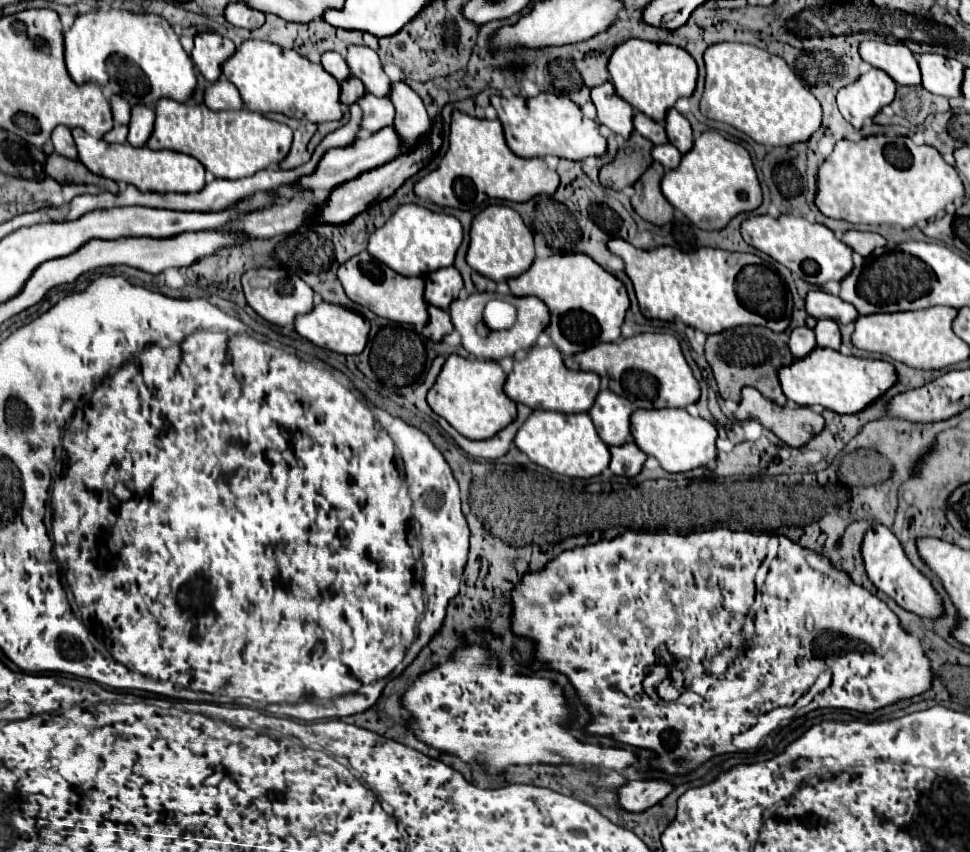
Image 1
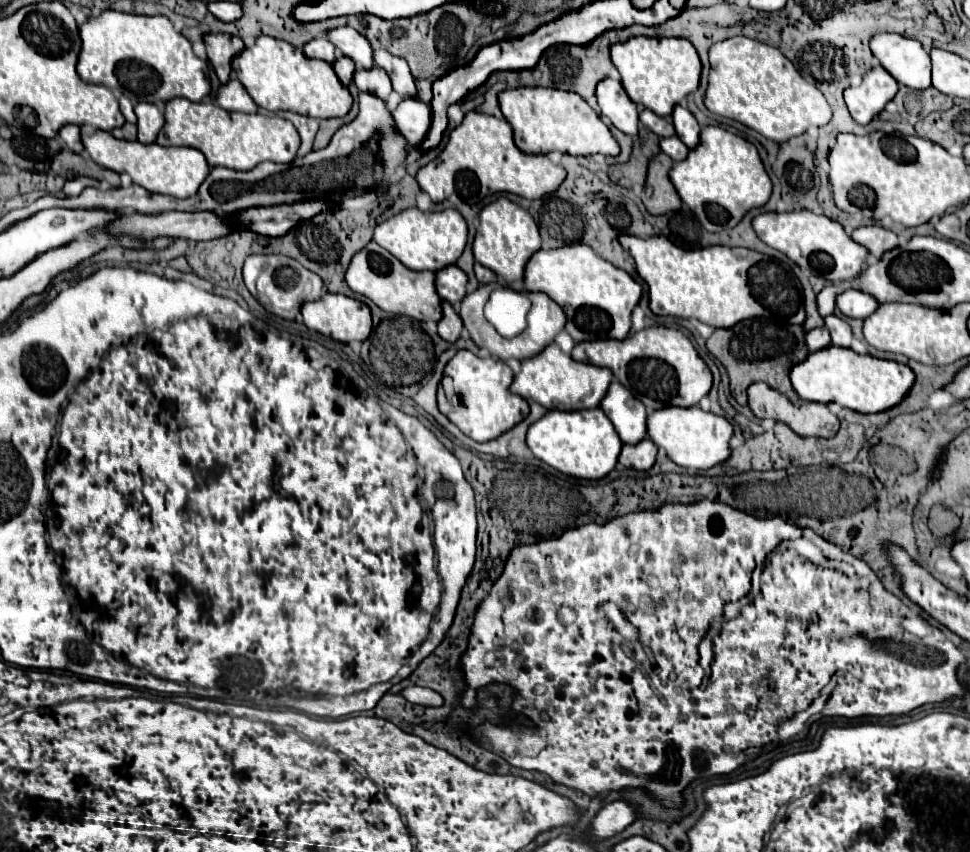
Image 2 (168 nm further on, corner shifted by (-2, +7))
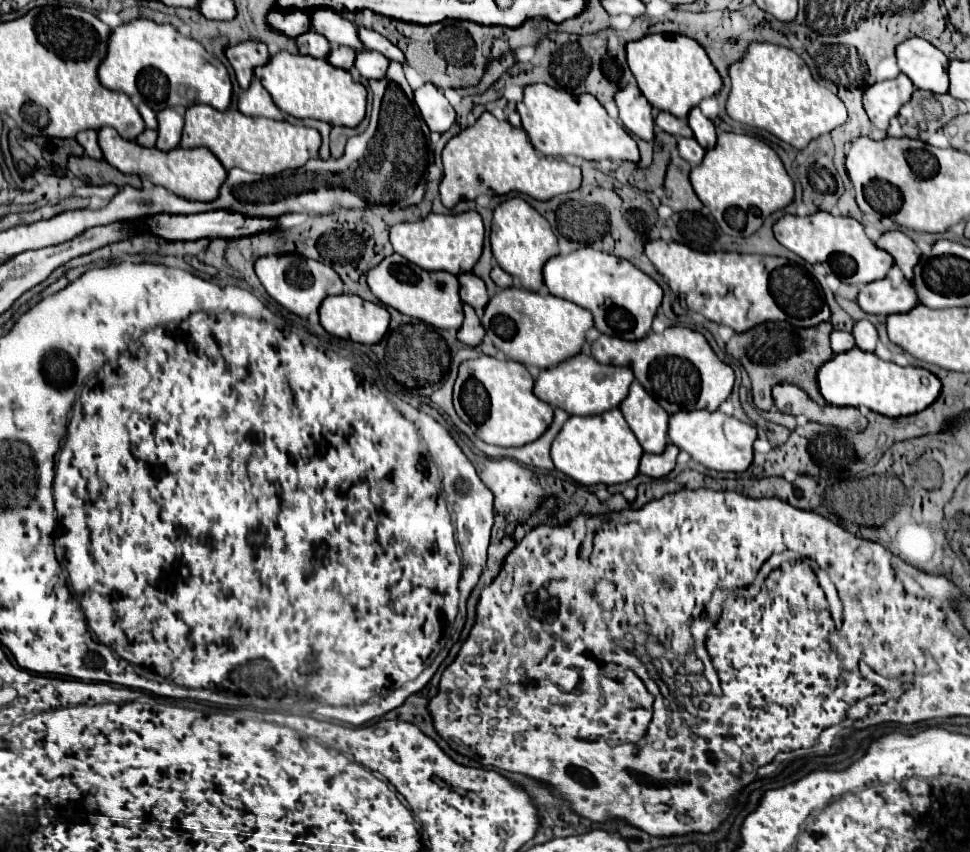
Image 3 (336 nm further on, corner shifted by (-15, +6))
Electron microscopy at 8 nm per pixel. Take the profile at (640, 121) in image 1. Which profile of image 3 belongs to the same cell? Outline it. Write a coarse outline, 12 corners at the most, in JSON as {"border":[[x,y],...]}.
{"border":[[664,111],[656,113],[656,125],[674,137],[694,135],[688,121]]}

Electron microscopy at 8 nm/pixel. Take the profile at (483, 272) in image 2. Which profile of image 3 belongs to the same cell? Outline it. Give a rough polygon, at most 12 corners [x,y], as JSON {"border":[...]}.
{"border":[[498,265],[492,269],[492,281],[498,287],[512,287],[514,279]]}

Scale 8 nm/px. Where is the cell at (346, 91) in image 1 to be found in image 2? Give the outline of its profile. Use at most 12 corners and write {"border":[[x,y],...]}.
{"border":[[345,56],[335,60],[333,68],[343,86],[349,86],[355,74],[355,62]]}

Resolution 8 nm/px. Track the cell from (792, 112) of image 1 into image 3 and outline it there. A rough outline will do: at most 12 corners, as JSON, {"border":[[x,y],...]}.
{"border":[[752,43],[728,115],[796,149],[848,117],[792,49]]}

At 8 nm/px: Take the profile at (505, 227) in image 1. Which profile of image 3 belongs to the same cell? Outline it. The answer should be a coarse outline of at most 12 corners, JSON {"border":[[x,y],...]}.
{"border":[[524,199],[500,203],[492,253],[524,289],[544,287],[560,253],[550,223]]}

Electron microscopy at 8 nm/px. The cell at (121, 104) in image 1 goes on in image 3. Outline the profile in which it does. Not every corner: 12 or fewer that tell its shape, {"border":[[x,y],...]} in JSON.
{"border":[[140,103],[142,119],[146,121],[146,127],[156,129],[156,113],[148,105]]}

